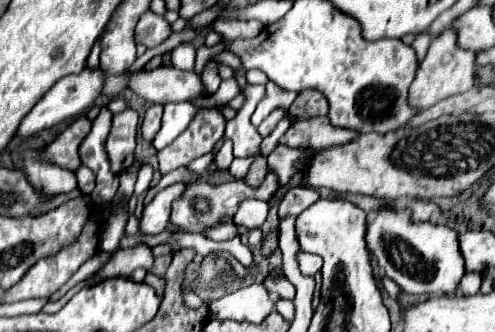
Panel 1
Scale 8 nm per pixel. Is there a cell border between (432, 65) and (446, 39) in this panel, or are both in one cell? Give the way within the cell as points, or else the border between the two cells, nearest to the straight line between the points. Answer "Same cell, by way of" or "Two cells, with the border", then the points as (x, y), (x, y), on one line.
Same cell, by way of (439, 52)

